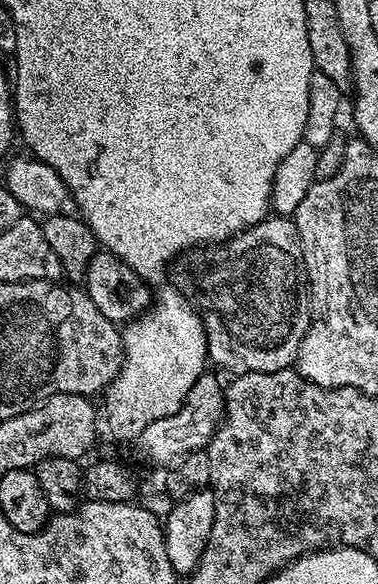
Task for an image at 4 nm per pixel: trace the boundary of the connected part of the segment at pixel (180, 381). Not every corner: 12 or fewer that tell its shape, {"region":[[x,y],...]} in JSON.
{"region":[[174,285],[122,327],[107,418],[121,442],[173,416],[208,365]]}

